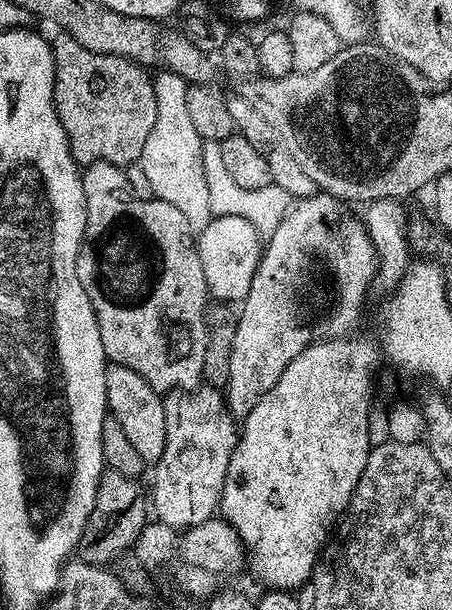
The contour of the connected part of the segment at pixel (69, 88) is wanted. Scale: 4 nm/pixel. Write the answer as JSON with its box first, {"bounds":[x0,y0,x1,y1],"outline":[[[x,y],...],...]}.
{"bounds":[51,32,157,168],"outline":[[[61,32],[56,36],[58,38],[54,37],[51,42],[55,64],[53,103],[59,116],[59,124],[63,124],[63,132],[69,141],[69,151],[74,162],[82,167],[93,162],[110,162],[122,168],[136,163],[157,119],[155,88],[150,71],[138,62],[132,62],[130,58],[91,52],[67,33]]]}

